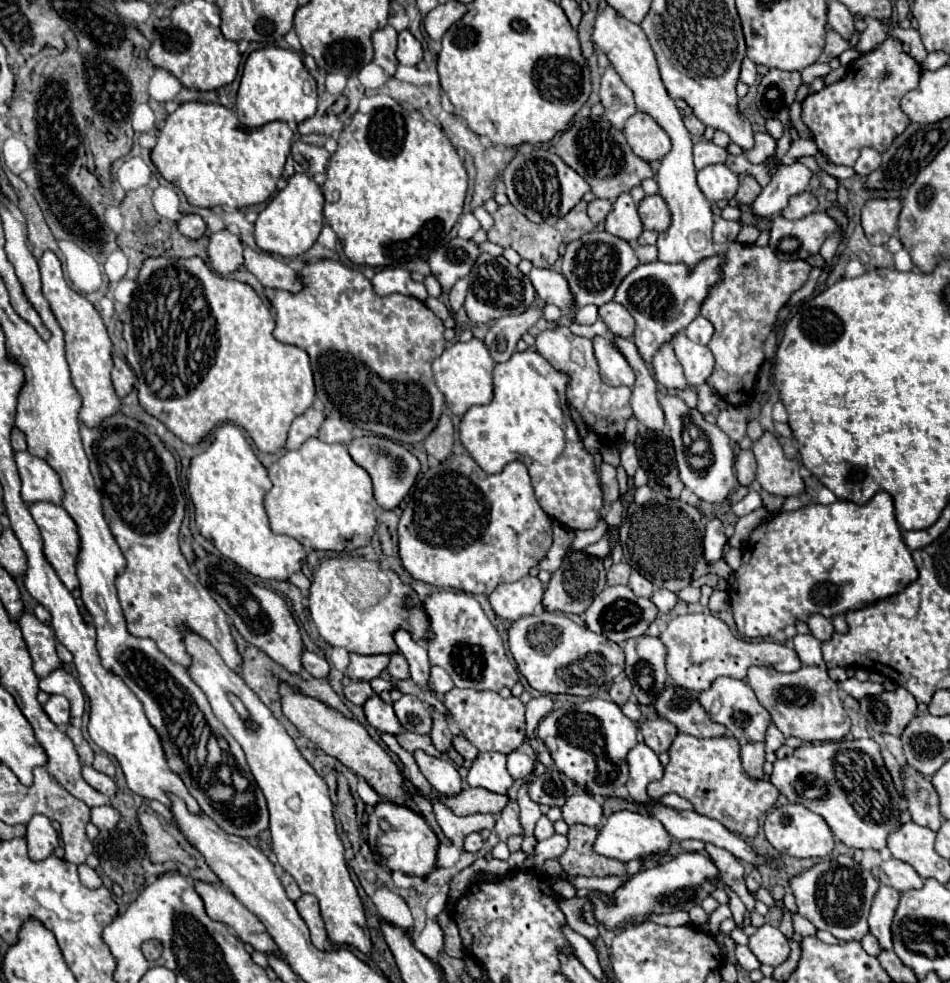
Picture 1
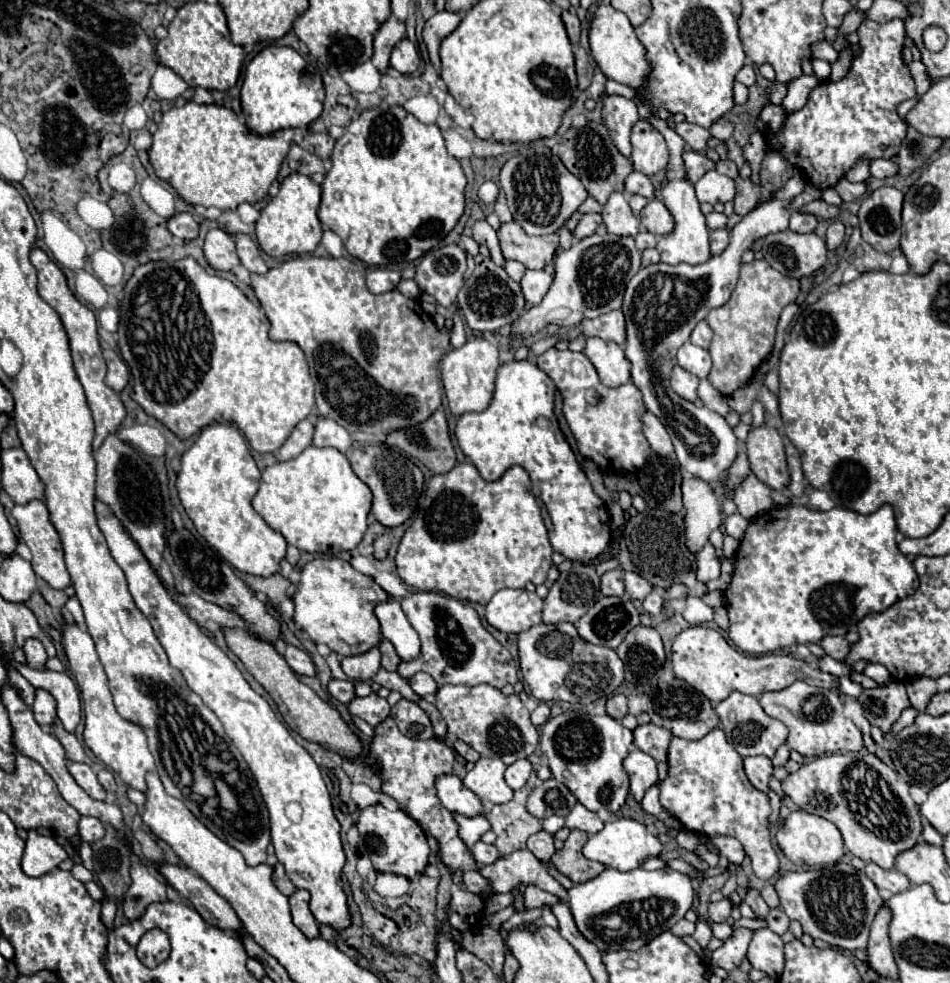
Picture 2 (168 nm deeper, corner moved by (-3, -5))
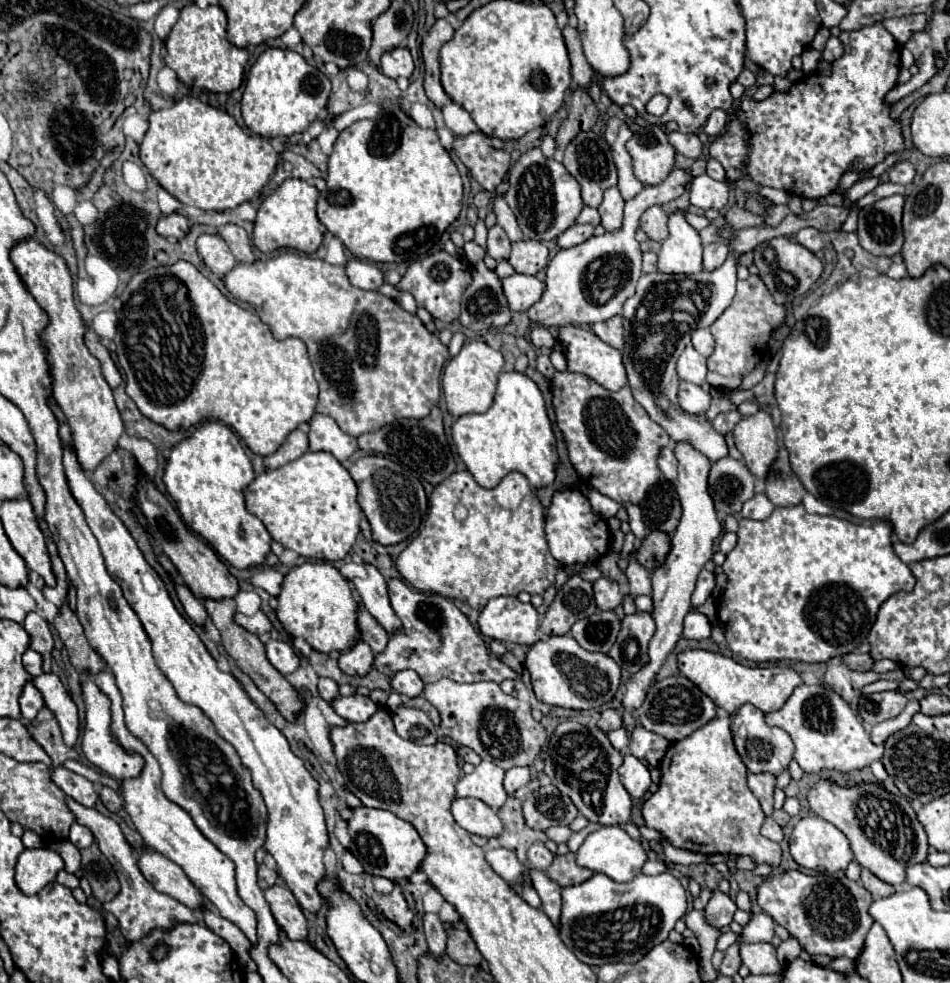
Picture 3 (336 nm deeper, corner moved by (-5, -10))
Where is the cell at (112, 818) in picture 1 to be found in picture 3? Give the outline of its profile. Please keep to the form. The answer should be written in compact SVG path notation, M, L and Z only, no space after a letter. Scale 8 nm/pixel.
M75 822L75 824L71 826L71 832L69 832L69 842L75 844L79 850L83 850L83 848L87 848L89 844L93 844L93 834L91 834L89 828L85 828L85 826L81 826L81 824Z

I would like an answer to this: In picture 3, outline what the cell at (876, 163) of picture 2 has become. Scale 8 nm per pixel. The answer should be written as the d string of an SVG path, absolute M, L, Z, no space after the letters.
M899 160L893 168L889 168L889 180L897 182L897 184L911 184L915 178L915 166L907 160Z

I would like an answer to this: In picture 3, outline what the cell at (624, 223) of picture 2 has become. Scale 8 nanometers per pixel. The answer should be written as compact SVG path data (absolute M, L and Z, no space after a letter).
M617 186L605 190L603 202L597 208L599 214L601 214L601 226L605 230L611 232L611 230L621 228L621 222L623 222L623 204L625 204L625 200L621 198Z

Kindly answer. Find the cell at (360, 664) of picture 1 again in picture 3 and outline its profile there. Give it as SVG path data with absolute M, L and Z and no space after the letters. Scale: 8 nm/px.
M357 640L347 652L339 654L339 668L351 676L365 676L373 668L371 648L363 640Z

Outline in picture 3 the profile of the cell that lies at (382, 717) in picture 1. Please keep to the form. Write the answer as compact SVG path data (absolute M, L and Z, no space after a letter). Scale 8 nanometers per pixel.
M353 694L353 696L337 696L331 702L331 708L345 720L365 722L377 712L377 704L369 696Z

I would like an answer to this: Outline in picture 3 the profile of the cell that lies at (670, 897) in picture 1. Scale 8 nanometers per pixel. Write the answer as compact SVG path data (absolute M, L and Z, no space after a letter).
M669 872L657 876L637 874L631 882L615 882L605 874L561 890L563 908L559 918L559 938L585 964L601 966L609 962L637 962L653 946L661 944L675 922L687 912L687 894Z

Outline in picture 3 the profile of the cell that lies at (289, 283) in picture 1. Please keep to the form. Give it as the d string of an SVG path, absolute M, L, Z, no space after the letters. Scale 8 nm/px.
M225 224L219 230L219 236L227 242L227 246L231 248L237 262L255 262L255 256L253 256L253 250L251 250L251 240L241 226Z

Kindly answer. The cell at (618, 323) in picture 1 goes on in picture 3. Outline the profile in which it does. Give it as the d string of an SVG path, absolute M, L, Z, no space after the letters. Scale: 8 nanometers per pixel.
M613 316L605 322L597 322L591 326L591 330L609 346L621 350L623 348L623 318L621 316Z

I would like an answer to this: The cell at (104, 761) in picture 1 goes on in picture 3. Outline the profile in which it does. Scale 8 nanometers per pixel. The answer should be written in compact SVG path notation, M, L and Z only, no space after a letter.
M103 786L101 790L101 802L109 812L119 812L123 808L123 798L113 788L107 788L107 786Z

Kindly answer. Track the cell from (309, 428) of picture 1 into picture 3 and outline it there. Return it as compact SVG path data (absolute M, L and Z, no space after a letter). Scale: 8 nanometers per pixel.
M293 430L277 452L263 458L263 464L265 464L265 468L279 468L279 466L283 466L283 464L287 464L291 460L297 460L307 450L309 450L307 434L301 432L301 430Z

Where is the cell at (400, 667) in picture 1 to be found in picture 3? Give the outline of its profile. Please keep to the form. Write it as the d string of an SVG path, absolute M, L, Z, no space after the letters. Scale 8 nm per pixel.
M353 590L353 594L355 594L355 600L359 602L359 608L357 608L357 626L359 626L361 640L367 642L375 654L379 654L379 652L385 650L389 634L385 632L385 628L381 628L381 624L377 624L377 620L373 620L373 616L361 604L361 600L359 600L355 590Z

